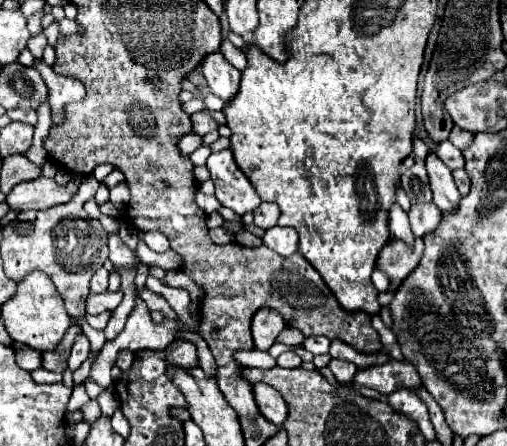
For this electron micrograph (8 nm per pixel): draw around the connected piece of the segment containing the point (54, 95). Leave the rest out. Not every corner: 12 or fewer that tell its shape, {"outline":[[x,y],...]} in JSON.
{"outline":[[43,60],[35,64],[49,88],[51,116],[63,122],[63,106],[85,98],[79,80],[63,78]]}

